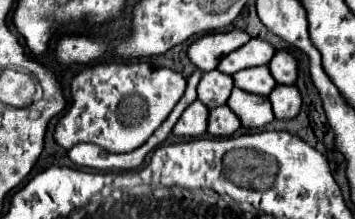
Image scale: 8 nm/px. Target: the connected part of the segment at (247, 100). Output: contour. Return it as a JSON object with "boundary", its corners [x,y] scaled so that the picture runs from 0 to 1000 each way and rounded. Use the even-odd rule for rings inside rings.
{"boundary":[[[670,397],[654,406],[654,434],[642,452],[642,489],[676,534],[682,571],[699,589],[727,589],[755,571],[772,543],[766,479],[755,443],[727,443],[715,425],[682,416]]]}

